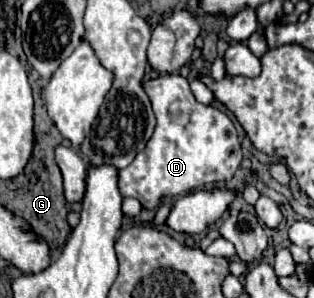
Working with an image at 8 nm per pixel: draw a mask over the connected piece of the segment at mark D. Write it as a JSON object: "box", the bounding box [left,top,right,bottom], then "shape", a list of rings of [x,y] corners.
{"box":[119,74,241,210],"shape":[[[165,74],[165,76],[157,76],[151,78],[143,84],[145,92],[151,98],[153,104],[153,112],[157,116],[157,126],[153,136],[149,138],[147,146],[135,156],[135,160],[119,170],[119,190],[123,196],[133,196],[137,198],[143,208],[151,210],[157,208],[161,204],[163,196],[177,196],[177,194],[185,194],[193,188],[199,188],[207,182],[227,182],[233,178],[235,170],[241,166],[241,144],[237,140],[237,130],[233,126],[233,122],[229,120],[229,116],[213,106],[203,106],[195,100],[191,88],[189,88],[189,80],[181,74]]]}

